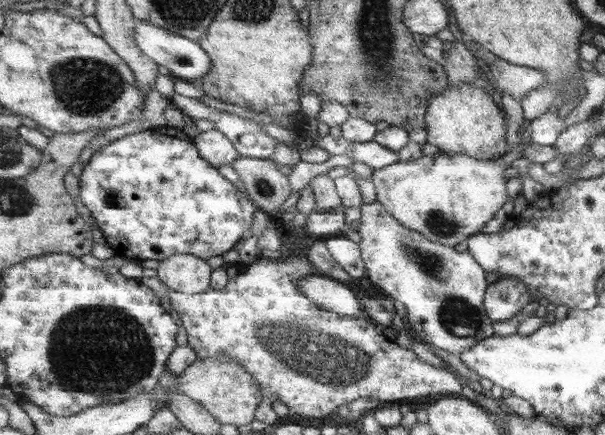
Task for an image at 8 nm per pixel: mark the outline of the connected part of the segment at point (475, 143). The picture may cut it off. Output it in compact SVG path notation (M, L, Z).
M480 81L450 84L445 92L436 94L427 109L426 142L435 145L440 153L454 156L466 154L479 160L500 159L511 149L507 145L504 112Z

